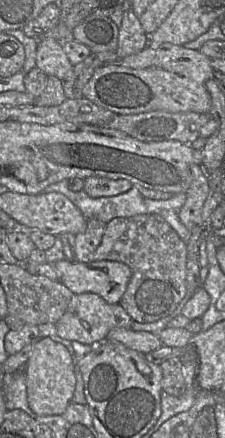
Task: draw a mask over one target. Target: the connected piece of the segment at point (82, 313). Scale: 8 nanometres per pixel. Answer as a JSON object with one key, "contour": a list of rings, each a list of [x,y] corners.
{"contour":[[[93,293],[74,295],[64,315],[55,324],[57,334],[70,342],[96,346],[106,340],[107,334],[115,328],[130,329],[133,319],[119,304],[108,304],[103,298]]]}

